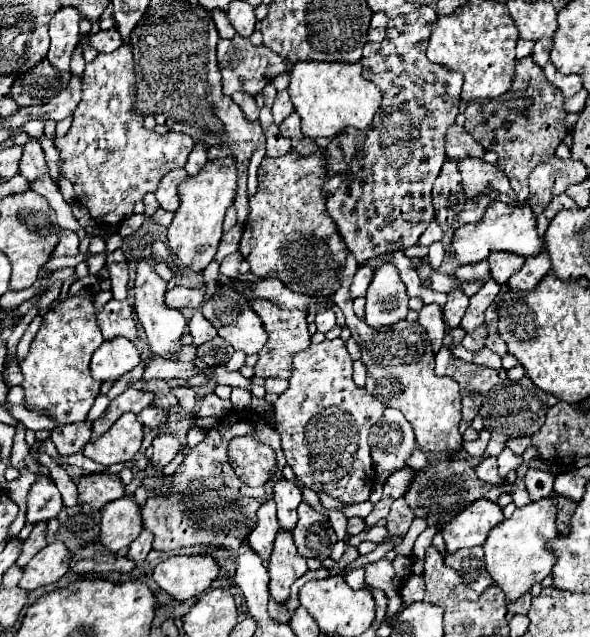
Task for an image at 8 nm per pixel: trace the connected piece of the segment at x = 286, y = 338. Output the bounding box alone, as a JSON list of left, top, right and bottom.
[250,299,310,379]

